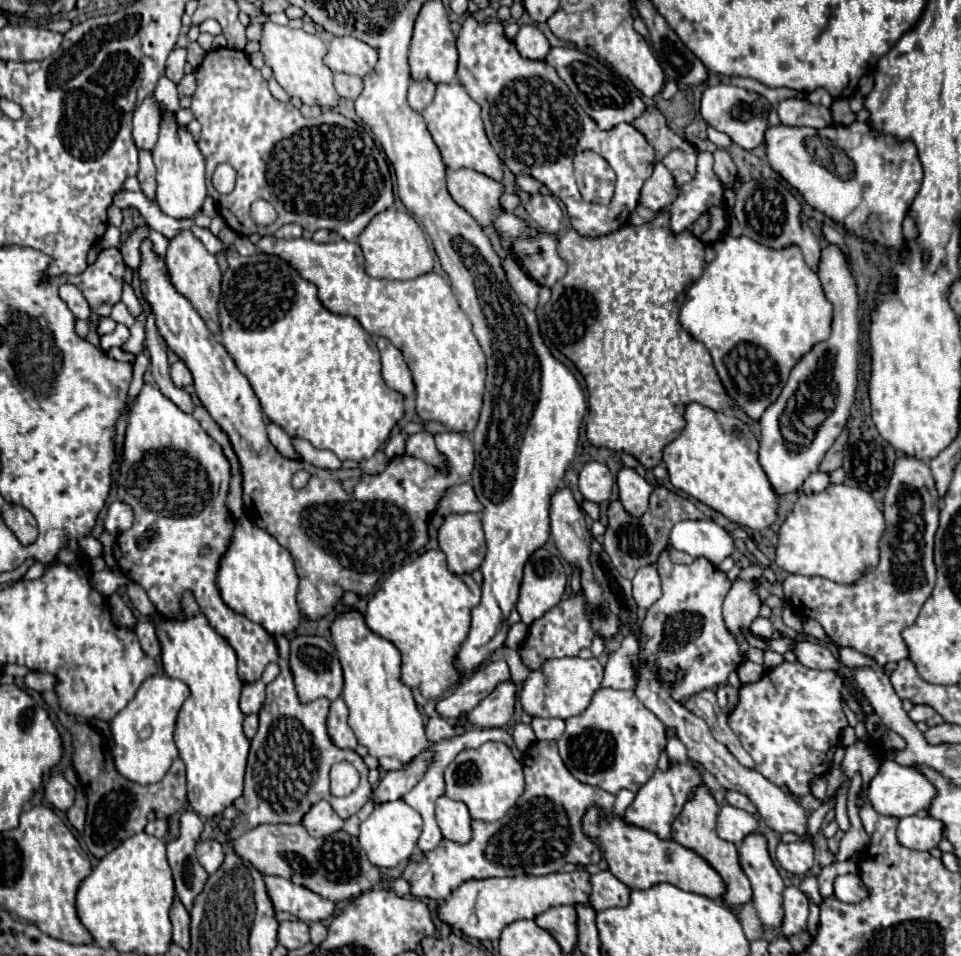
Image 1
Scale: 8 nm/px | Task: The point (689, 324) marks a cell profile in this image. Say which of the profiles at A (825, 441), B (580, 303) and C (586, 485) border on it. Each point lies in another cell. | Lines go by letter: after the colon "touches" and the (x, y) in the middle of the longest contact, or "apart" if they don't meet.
A: touches (811, 348)
B: touches (701, 341)
C: apart

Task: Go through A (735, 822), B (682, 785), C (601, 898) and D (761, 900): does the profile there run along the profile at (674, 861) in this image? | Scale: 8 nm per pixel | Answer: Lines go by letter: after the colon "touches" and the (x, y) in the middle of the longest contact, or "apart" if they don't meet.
A: apart
B: touches (645, 829)
C: touches (620, 879)
D: apart

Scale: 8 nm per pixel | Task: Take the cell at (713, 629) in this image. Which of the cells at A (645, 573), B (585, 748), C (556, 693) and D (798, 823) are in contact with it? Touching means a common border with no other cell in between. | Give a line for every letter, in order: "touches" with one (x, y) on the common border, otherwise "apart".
A: touches (660, 586)
B: touches (617, 688)
C: touches (602, 675)
D: touches (638, 671)

